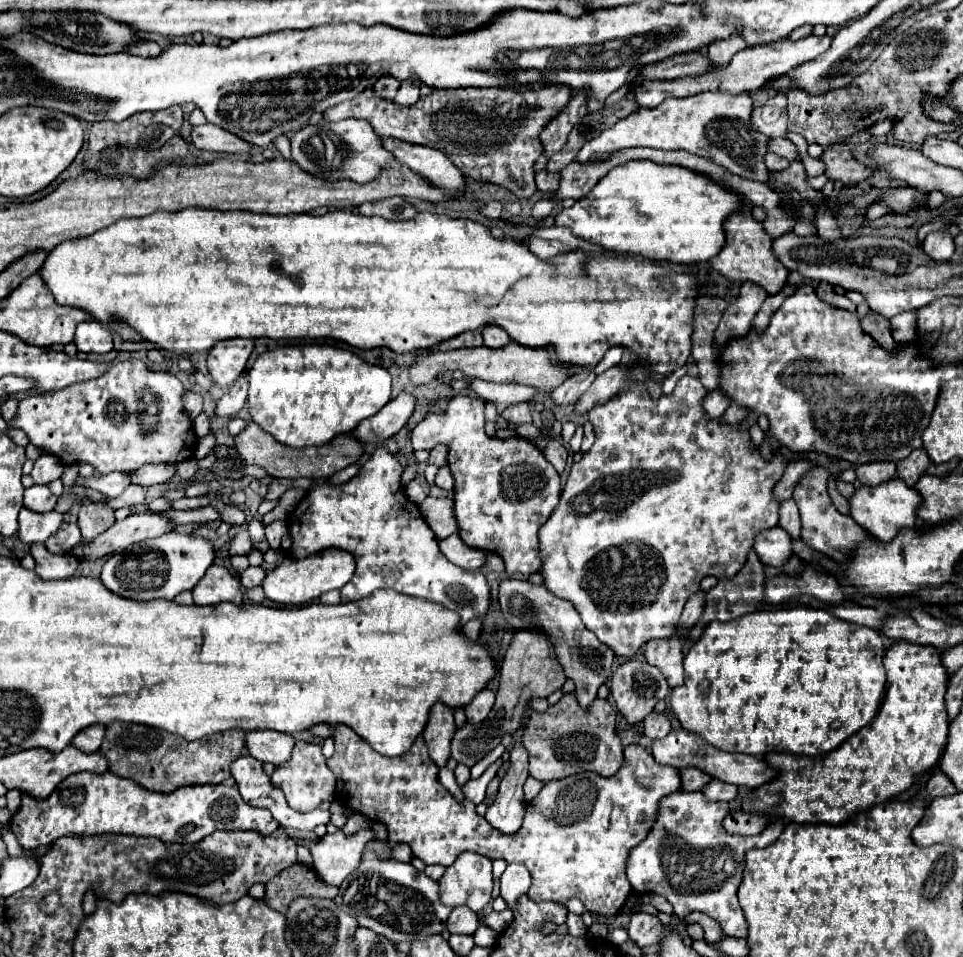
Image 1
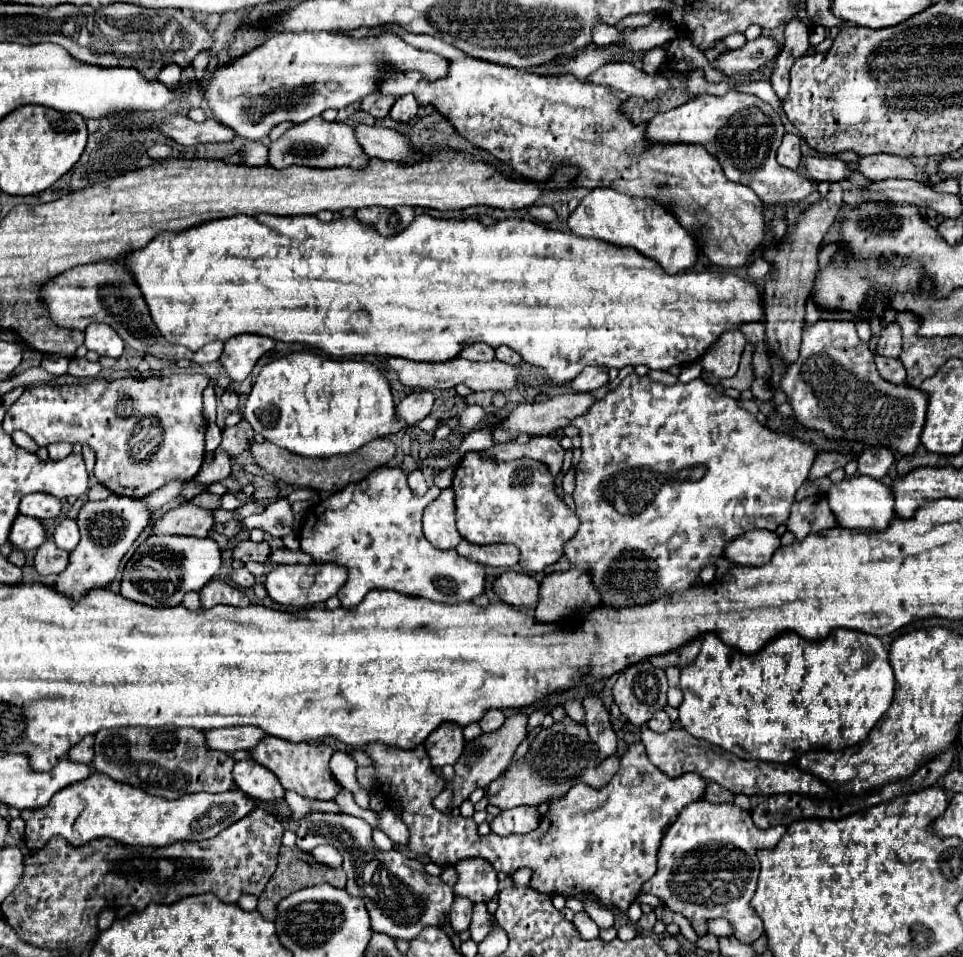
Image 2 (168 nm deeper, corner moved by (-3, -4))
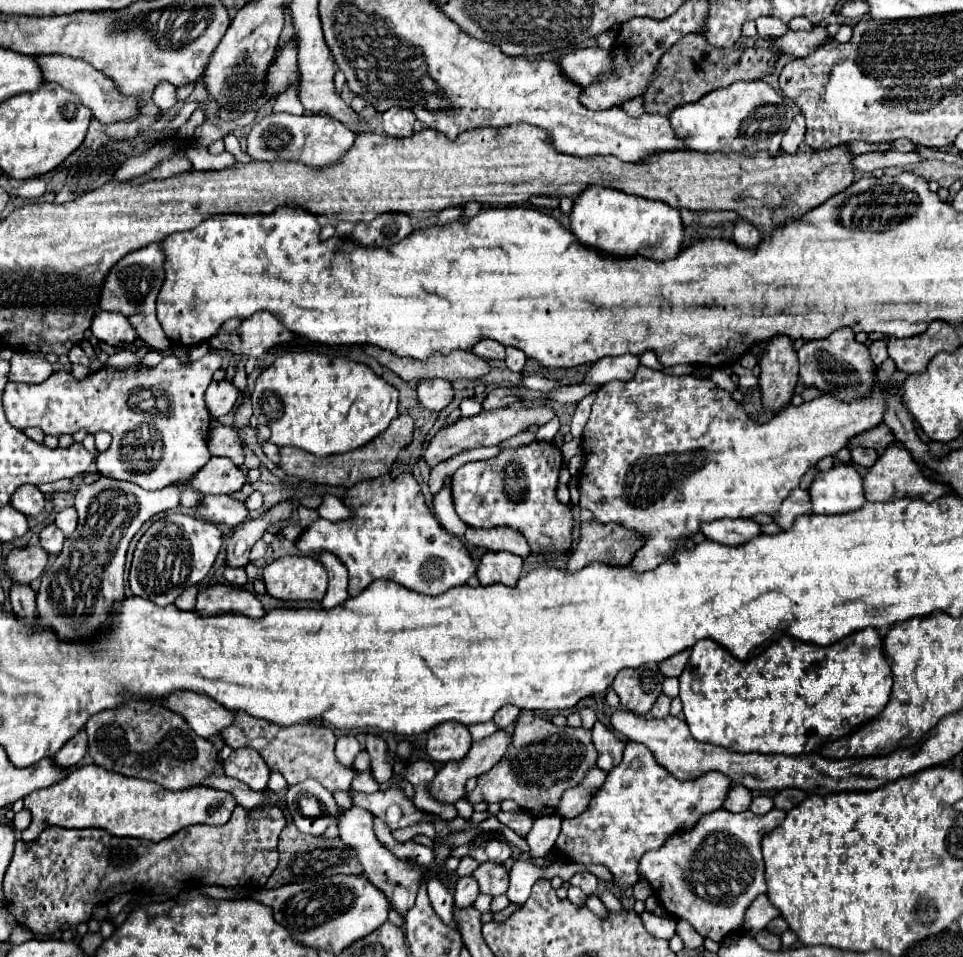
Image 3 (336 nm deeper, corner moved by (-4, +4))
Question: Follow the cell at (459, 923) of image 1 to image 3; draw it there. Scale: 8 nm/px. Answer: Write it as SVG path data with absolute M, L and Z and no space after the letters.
M460 877L458 883L456 883L456 889L454 889L454 905L458 909L464 909L464 907L472 907L476 897L478 897L478 885L472 877Z

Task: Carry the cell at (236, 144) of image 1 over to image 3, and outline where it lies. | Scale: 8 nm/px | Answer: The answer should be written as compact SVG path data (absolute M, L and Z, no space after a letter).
M44 55L38 57L38 63L44 71L46 81L54 81L60 83L64 89L68 89L70 93L78 95L78 99L92 109L92 115L98 119L98 123L102 125L116 125L116 123L130 123L138 117L144 101L140 97L134 95L124 95L120 89L116 89L116 83L106 77L104 73L100 73L98 69L94 69L92 65L84 63L84 61L76 61L72 57L64 57L64 55Z

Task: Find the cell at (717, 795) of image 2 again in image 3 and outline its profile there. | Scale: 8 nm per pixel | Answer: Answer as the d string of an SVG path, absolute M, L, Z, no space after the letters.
M732 785L726 795L724 809L732 811L732 813L740 813L740 811L748 809L750 801L752 801L752 793L748 789L744 789L742 785Z

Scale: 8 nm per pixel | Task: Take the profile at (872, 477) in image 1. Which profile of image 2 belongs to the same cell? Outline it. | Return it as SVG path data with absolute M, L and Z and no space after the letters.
M869 447L857 459L859 475L867 475L867 477L873 477L873 479L883 479L887 475L889 467L893 465L893 461L895 461L895 457L891 455L889 449Z

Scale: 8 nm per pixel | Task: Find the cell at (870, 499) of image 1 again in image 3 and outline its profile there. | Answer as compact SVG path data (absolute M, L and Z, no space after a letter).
M836 465L826 473L818 473L808 489L814 513L840 515L862 509L868 499L864 495L864 479L854 465Z

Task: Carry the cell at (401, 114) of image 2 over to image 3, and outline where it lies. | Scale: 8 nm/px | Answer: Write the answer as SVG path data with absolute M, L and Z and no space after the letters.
M392 107L384 113L384 131L392 137L408 137L412 135L412 125L416 117L412 109L402 109L402 107Z

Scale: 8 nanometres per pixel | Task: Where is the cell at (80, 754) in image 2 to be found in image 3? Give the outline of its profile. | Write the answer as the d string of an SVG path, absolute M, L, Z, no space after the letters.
M82 729L80 733L76 733L76 737L72 737L64 745L64 749L60 749L60 753L56 753L54 761L62 767L76 767L82 761L82 757L86 755L86 751L88 751L88 735Z

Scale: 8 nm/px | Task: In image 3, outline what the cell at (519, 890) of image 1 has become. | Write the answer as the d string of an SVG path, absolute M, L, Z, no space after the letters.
M548 815L548 817L538 817L532 831L526 835L526 843L530 847L530 859L542 859L544 855L550 853L550 849L554 849L556 837L560 833L560 823L562 817L560 815Z

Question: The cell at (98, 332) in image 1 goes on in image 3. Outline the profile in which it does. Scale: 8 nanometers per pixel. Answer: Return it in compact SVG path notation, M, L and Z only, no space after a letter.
M96 313L90 329L98 341L104 341L112 347L126 347L136 339L136 331L132 325L128 325L126 317L120 317L120 313Z

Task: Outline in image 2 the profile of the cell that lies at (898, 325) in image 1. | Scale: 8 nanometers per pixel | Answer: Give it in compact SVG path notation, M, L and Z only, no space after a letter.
M897 323L883 327L875 353L885 355L885 357L897 357L901 353L901 329Z

